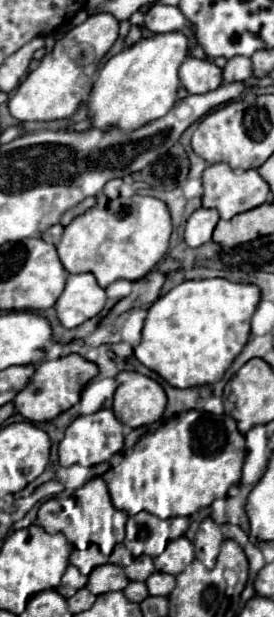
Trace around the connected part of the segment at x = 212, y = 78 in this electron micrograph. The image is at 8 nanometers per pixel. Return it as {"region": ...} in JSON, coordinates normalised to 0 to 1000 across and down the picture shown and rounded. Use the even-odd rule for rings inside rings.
{"region":[[[682,94],[653,110],[653,130],[690,152],[748,152],[807,139],[807,110],[770,97]]]}

